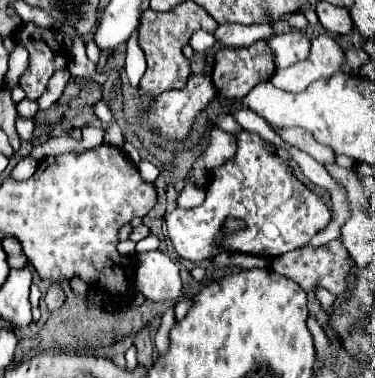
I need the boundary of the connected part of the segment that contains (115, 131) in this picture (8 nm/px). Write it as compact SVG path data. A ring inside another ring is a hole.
M110 122L108 128L106 128L106 136L104 136L104 142L110 144L110 146L122 146L124 144L124 136L122 136L122 130L118 128L116 122Z

